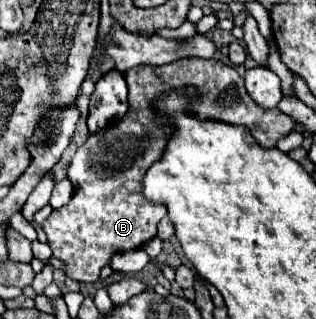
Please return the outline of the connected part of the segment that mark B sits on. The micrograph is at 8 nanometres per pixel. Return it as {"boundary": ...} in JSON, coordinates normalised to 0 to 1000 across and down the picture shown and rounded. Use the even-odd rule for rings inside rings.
{"boundary":[[[570,185],[532,204],[430,204],[392,229],[405,260],[405,348],[386,373],[335,404],[285,417],[272,448],[247,461],[209,555],[234,586],[215,643],[171,655],[133,699],[171,806],[209,824],[203,850],[234,881],[291,887],[316,868],[323,837],[348,831],[361,793],[437,781],[494,743],[500,693],[532,668],[519,643],[494,643],[456,618],[449,567],[481,511],[506,505],[544,411],[544,379],[500,367],[487,329],[513,292],[563,273],[614,273],[627,310],[608,317],[608,361],[633,379],[709,379],[778,398],[804,442],[829,461],[867,461],[880,436],[930,404],[924,367],[886,342],[823,342],[778,292],[772,248],[741,210],[690,185]]]}

